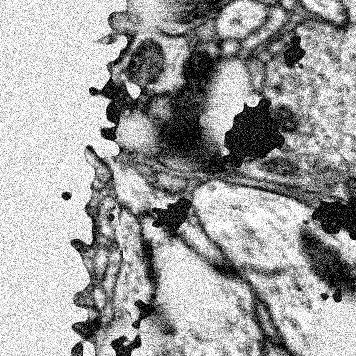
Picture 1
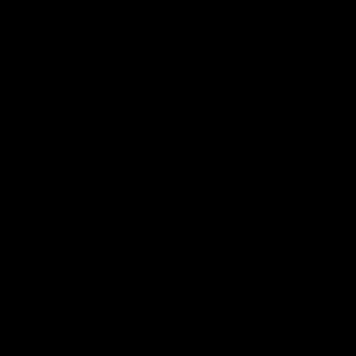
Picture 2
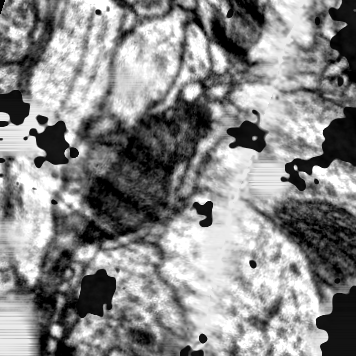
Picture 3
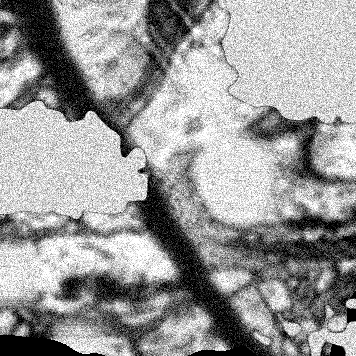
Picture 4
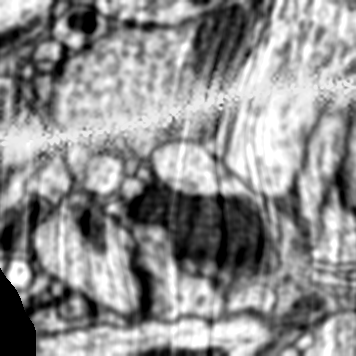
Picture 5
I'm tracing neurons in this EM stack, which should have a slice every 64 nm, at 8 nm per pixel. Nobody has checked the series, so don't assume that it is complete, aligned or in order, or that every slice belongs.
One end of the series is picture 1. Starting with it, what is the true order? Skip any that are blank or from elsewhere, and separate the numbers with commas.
1, 5, 4, 3

